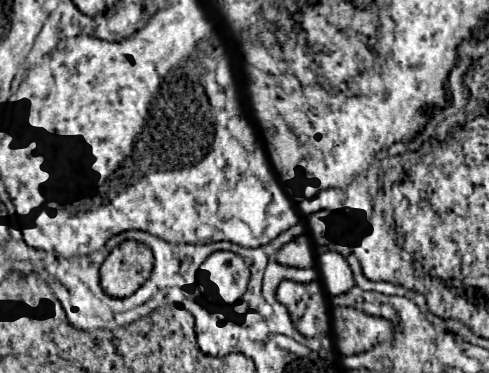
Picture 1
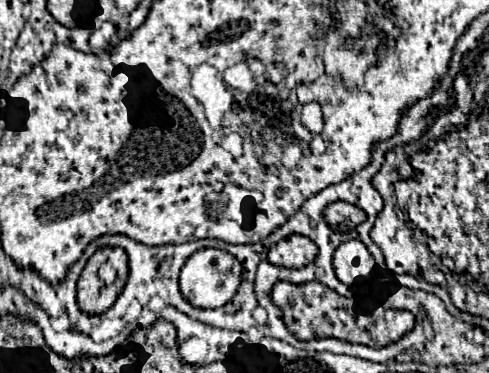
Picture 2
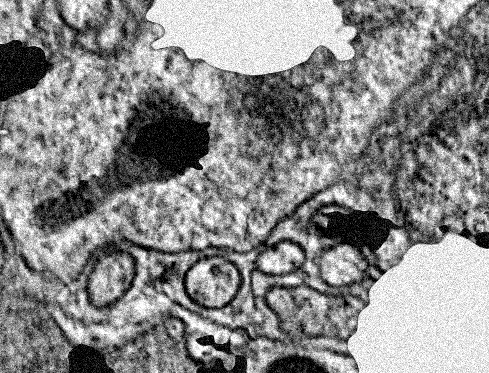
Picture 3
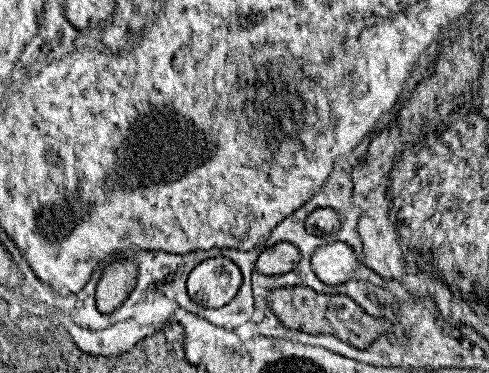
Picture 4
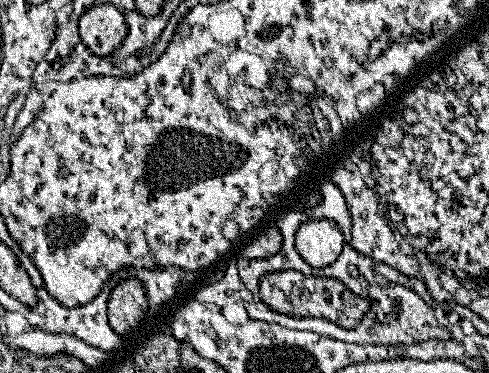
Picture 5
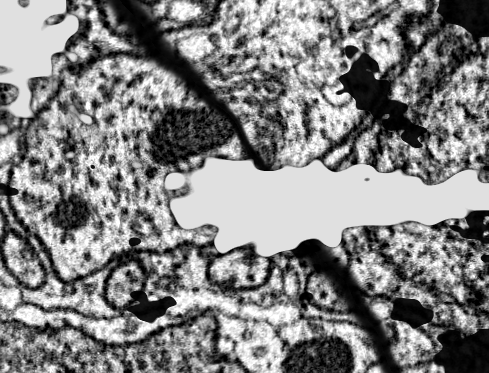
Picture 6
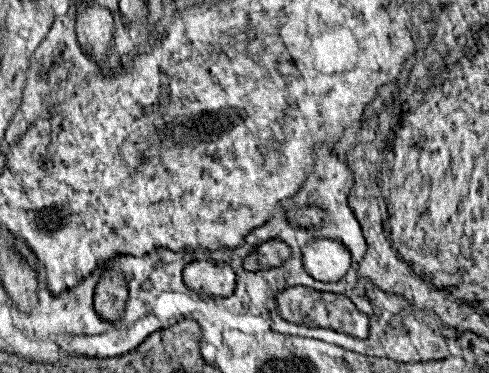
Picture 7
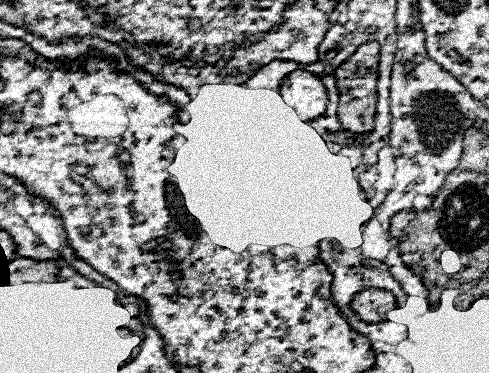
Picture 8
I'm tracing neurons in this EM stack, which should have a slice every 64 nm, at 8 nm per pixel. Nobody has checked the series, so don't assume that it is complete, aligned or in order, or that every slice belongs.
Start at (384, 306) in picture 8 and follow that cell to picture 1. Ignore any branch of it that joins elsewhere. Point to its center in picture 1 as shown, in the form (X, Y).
(127, 269)

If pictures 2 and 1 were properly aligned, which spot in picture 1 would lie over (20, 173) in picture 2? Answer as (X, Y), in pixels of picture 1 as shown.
(30, 162)

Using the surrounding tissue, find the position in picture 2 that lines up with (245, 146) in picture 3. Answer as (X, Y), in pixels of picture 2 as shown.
(249, 144)

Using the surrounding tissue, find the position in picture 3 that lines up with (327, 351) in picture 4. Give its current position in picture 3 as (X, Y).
(328, 350)

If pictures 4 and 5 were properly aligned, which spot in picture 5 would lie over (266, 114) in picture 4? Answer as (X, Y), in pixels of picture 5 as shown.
(292, 132)

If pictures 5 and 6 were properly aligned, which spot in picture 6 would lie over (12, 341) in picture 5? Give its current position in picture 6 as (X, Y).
(6, 311)

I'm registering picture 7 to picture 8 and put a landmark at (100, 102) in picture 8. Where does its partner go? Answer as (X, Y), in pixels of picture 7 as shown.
(348, 48)

